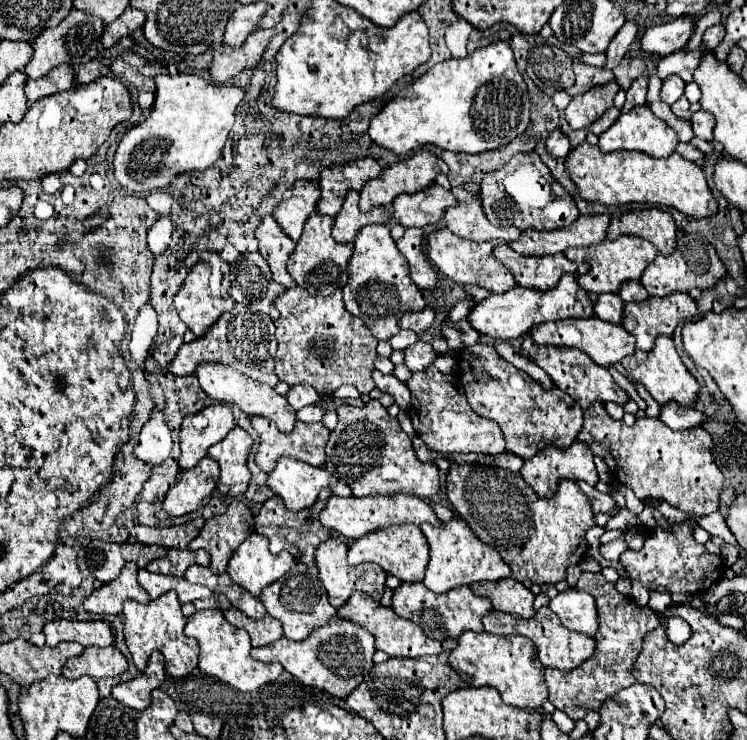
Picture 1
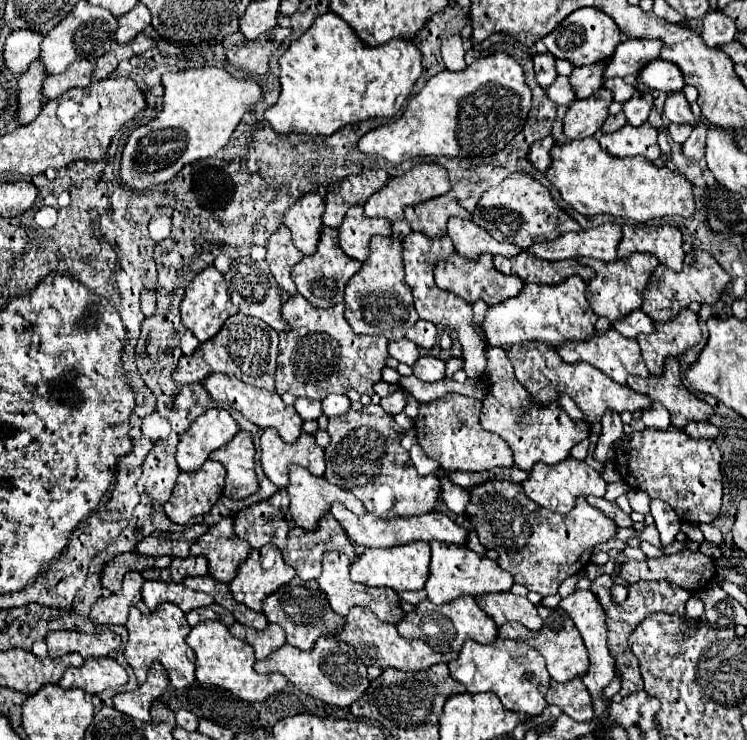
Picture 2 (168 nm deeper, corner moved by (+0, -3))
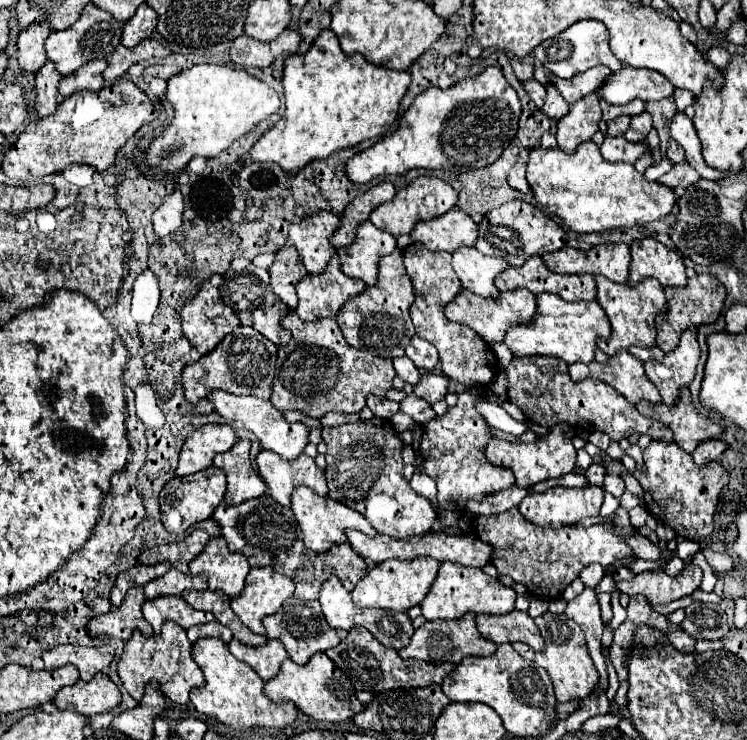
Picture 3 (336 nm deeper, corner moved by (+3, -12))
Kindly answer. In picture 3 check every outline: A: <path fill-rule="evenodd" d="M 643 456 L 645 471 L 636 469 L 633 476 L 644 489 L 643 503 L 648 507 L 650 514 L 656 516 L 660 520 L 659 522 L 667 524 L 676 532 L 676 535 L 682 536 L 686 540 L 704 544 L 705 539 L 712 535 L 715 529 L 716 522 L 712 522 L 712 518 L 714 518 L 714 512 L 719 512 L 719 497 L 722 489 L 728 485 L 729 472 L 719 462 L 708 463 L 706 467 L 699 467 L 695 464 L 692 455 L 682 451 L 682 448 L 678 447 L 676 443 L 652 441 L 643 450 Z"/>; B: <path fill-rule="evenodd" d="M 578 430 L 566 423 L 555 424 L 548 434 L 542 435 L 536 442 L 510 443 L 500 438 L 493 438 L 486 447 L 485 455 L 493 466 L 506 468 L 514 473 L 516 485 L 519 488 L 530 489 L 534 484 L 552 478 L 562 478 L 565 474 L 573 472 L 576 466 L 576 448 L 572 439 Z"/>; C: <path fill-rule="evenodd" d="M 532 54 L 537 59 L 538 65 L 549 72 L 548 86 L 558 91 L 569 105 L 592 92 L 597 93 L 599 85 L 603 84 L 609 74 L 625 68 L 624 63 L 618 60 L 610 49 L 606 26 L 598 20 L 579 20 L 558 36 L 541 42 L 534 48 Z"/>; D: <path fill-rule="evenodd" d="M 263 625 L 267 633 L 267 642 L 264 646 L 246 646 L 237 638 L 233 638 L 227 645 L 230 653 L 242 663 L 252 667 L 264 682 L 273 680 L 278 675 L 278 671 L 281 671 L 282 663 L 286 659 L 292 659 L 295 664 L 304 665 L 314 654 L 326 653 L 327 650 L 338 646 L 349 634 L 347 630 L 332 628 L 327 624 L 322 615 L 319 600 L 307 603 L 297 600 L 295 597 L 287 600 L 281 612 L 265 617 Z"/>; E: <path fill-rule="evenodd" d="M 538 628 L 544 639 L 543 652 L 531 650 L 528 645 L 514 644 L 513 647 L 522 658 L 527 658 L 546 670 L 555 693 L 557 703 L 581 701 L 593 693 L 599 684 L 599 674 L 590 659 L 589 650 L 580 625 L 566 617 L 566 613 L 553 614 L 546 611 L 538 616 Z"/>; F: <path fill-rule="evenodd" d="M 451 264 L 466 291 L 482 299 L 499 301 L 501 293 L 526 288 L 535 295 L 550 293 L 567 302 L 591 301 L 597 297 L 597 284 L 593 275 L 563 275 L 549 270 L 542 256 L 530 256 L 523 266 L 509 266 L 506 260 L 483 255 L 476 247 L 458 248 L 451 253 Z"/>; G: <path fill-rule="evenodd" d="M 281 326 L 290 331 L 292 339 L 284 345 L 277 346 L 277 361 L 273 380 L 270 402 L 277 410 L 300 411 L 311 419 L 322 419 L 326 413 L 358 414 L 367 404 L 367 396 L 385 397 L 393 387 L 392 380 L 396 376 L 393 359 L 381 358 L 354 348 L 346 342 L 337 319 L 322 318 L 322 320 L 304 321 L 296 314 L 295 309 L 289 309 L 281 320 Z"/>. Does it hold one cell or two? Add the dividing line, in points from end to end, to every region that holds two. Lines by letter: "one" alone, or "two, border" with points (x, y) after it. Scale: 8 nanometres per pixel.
A: one
B: one
C: two, border (612, 73), (607, 67), (598, 65), (568, 78), (550, 74)
D: two, border (267, 639), (277, 639), (283, 645), (289, 658)
E: one
F: two, border (509, 266), (494, 279), (495, 288), (500, 293)
G: one

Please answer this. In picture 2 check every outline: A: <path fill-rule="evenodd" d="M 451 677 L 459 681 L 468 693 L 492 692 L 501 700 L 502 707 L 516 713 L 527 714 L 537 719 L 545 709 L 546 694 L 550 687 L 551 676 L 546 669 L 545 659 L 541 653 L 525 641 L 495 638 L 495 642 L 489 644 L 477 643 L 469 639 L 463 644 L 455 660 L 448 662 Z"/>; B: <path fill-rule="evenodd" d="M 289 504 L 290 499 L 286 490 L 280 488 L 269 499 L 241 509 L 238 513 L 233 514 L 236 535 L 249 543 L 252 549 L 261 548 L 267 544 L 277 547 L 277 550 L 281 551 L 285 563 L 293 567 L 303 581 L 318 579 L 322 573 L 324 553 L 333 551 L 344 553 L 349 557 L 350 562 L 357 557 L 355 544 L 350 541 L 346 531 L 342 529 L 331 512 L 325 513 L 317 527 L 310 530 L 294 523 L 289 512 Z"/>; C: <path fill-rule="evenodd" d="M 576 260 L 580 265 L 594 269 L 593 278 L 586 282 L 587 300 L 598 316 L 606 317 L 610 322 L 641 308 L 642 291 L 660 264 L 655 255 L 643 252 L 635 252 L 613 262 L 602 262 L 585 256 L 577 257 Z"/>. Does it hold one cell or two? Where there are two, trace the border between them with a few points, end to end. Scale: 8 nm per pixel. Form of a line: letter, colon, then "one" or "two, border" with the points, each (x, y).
A: one
B: one
C: one

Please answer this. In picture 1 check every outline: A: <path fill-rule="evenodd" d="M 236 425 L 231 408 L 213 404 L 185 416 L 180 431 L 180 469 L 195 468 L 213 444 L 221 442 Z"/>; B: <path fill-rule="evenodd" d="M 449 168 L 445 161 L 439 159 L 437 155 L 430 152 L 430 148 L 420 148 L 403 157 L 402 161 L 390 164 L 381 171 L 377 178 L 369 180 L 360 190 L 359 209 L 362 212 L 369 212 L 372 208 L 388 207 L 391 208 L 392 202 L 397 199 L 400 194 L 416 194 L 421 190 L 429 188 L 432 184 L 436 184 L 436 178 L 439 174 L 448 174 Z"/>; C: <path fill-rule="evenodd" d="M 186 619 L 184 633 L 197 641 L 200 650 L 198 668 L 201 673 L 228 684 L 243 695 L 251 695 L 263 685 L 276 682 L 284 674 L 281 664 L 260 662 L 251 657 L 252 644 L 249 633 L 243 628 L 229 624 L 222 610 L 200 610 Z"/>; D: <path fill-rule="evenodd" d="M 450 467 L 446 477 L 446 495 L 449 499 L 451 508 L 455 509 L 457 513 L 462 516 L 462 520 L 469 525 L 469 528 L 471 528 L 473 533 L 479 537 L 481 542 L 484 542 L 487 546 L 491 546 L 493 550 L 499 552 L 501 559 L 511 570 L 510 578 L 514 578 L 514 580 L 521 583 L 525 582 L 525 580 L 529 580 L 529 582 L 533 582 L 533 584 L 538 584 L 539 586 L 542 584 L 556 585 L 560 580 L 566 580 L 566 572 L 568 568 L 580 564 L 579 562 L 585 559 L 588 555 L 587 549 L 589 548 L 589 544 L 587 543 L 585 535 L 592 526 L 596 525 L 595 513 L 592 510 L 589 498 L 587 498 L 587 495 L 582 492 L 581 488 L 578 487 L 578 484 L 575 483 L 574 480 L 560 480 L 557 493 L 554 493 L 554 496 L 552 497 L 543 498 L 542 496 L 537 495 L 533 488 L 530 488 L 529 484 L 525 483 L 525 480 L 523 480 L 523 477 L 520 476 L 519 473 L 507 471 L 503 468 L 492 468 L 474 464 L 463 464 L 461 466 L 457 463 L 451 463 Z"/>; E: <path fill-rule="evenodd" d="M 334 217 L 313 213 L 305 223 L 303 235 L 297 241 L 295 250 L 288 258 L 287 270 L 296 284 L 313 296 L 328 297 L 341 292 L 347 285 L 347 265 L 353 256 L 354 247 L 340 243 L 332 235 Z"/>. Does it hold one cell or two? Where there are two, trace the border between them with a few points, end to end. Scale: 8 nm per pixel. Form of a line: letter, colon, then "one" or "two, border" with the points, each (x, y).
A: one
B: one
C: one
D: one
E: one

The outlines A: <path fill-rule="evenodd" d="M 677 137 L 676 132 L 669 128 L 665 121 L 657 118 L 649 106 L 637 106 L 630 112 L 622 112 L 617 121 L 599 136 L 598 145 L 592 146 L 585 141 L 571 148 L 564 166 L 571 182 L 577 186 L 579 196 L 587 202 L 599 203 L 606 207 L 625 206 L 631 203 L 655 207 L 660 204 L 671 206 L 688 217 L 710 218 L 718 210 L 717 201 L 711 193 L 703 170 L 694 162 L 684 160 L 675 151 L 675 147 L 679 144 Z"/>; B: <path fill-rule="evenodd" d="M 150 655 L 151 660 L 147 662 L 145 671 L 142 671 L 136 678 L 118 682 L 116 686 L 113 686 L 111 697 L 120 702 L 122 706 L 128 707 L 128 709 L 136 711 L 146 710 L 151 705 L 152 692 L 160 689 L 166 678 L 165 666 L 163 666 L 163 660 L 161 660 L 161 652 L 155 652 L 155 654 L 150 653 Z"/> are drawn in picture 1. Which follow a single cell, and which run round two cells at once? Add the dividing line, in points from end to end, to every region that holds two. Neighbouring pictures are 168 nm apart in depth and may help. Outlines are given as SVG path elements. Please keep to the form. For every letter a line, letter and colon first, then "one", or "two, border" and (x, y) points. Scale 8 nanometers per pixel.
A: two, border (598, 144), (605, 152), (641, 151), (653, 157), (665, 157), (675, 152)
B: one

